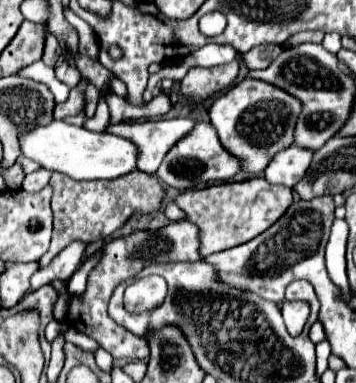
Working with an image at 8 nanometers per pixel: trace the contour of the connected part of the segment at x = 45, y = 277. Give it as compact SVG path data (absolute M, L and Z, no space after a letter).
M73 242L69 244L49 266L37 270L37 274L33 274L31 278L31 286L33 290L39 290L45 284L51 284L55 280L63 280L67 282L71 278L71 274L77 270L81 258L85 252L85 244L83 242Z

